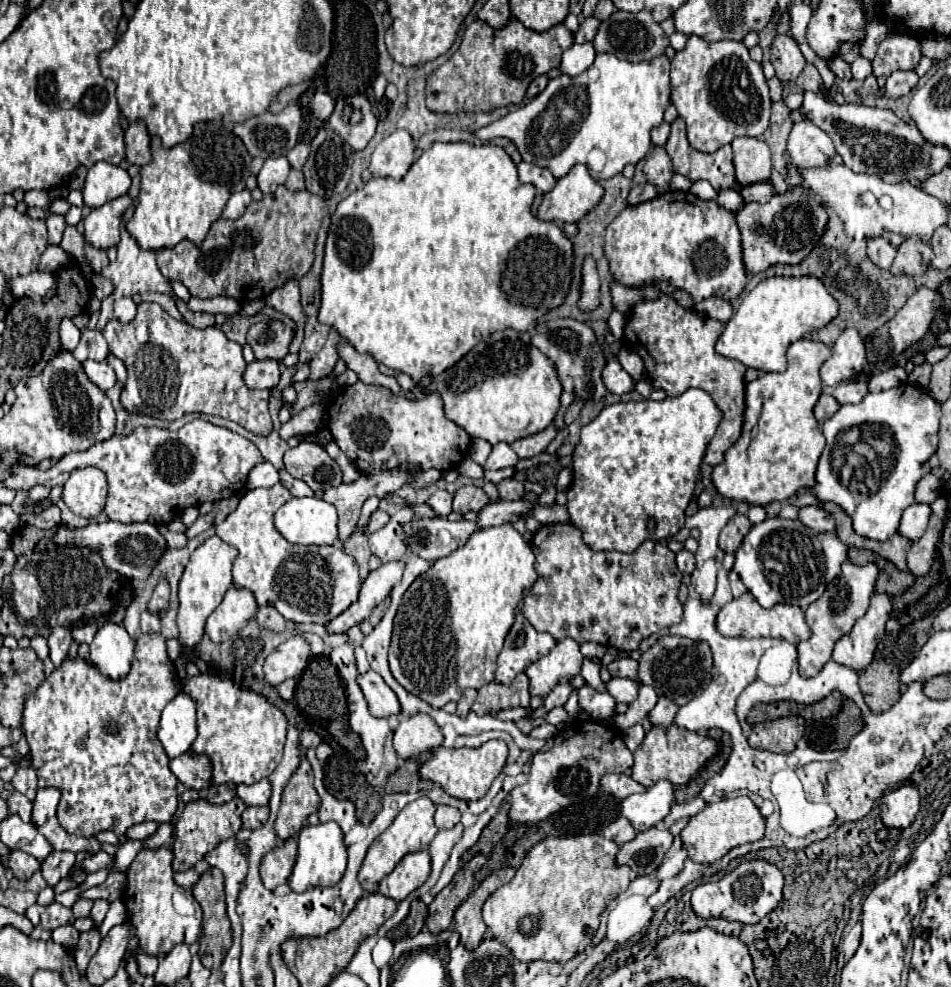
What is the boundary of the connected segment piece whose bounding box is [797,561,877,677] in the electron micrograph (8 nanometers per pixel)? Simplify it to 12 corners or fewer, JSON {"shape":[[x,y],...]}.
{"shape":[[843,563],[805,611],[813,631],[797,645],[799,673],[813,677],[833,645],[869,609],[877,565]]}

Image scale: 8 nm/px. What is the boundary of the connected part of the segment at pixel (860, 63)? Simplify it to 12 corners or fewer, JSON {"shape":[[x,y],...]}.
{"shape":[[857,57],[851,63],[855,79],[865,79],[873,73],[871,61]]}

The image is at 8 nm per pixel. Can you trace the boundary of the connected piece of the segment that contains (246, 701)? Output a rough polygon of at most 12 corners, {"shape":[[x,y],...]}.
{"shape":[[207,673],[197,703],[193,753],[215,785],[275,771],[287,719],[263,695]]}

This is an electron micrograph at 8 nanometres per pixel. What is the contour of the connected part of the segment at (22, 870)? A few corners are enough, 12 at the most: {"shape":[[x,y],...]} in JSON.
{"shape":[[11,851],[7,867],[29,879],[41,863],[23,851]]}

